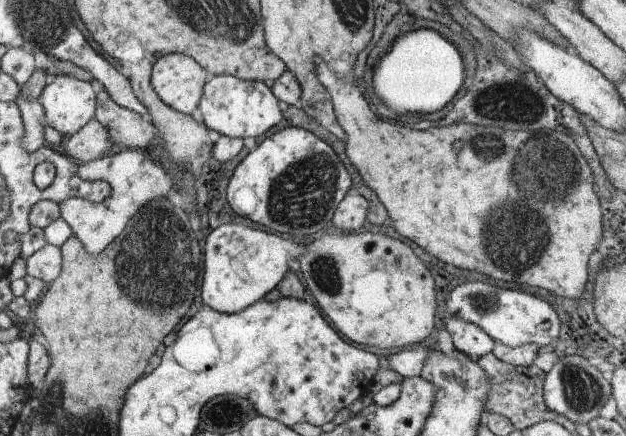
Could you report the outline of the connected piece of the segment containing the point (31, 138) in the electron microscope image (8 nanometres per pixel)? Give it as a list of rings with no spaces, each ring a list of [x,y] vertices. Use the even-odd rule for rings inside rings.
[[[22,92],[16,96],[17,105],[20,107],[21,120],[24,123],[24,136],[22,136],[22,148],[26,152],[36,152],[45,144],[44,129],[48,126],[44,106],[39,100],[24,100]]]

